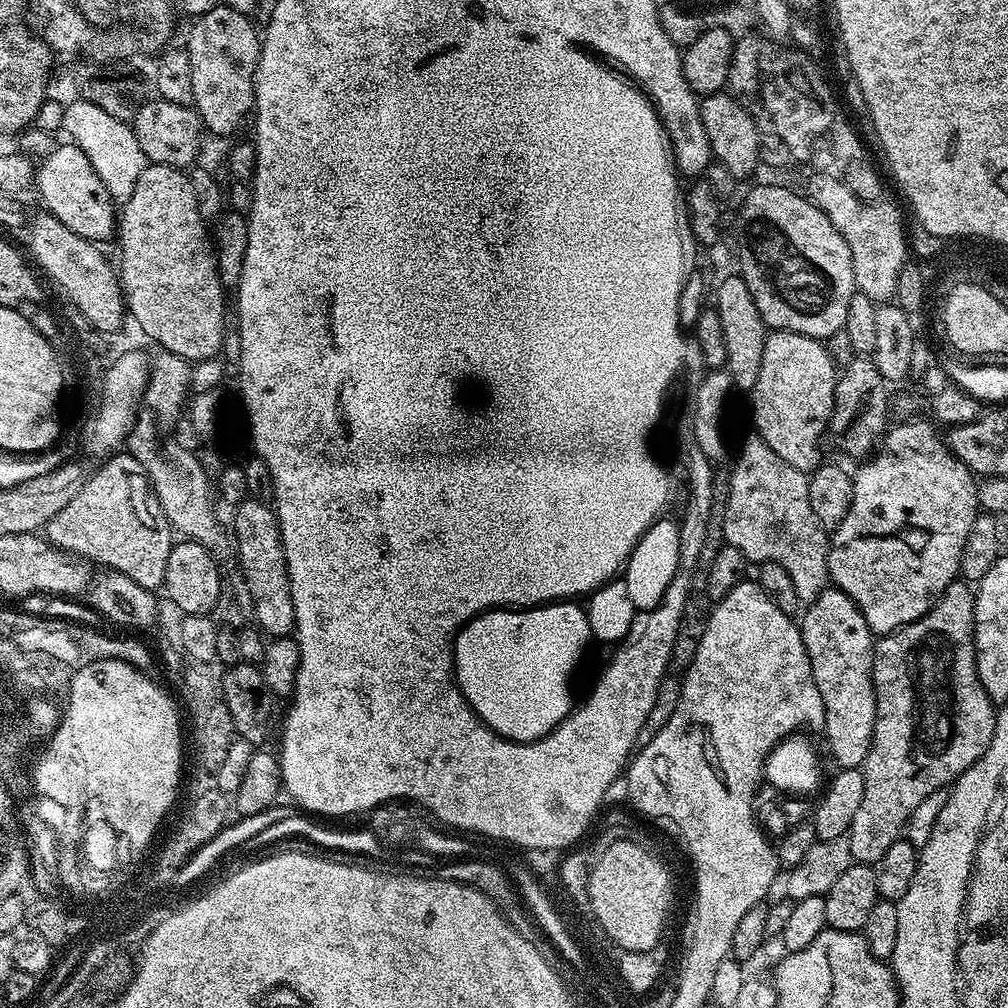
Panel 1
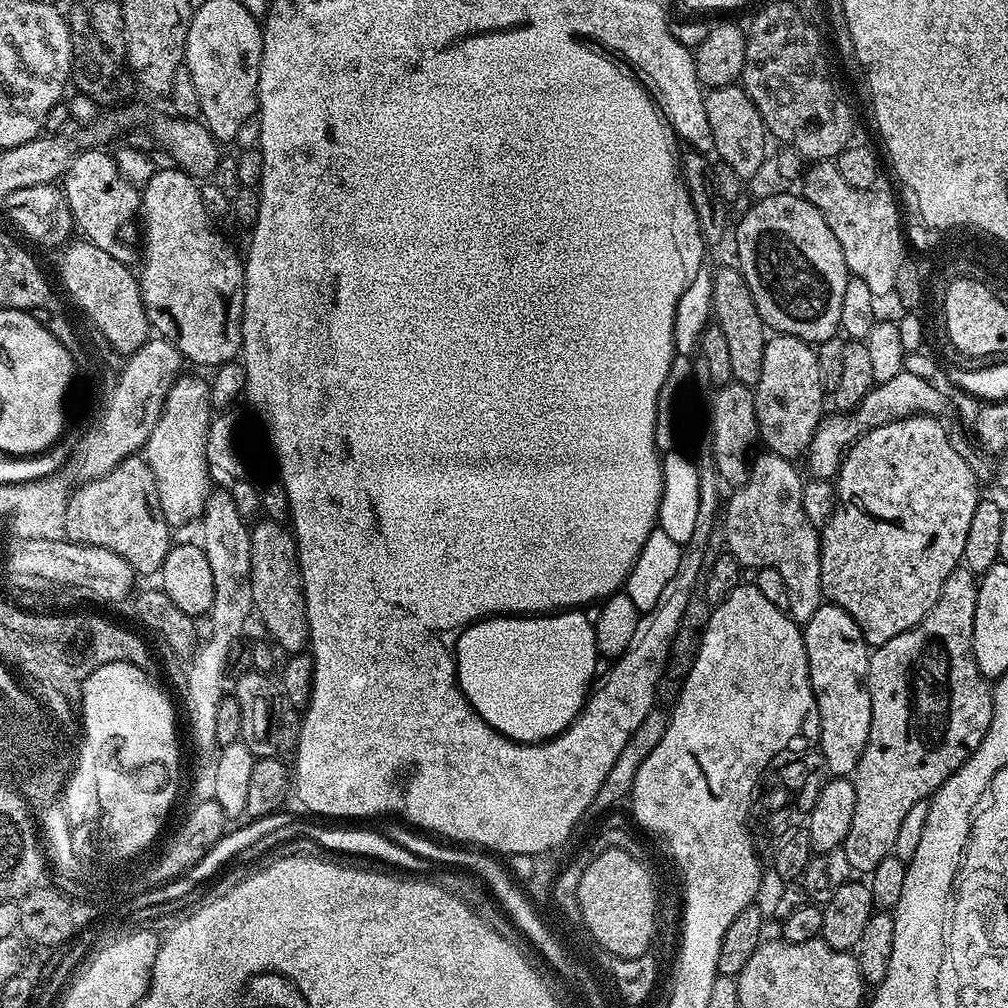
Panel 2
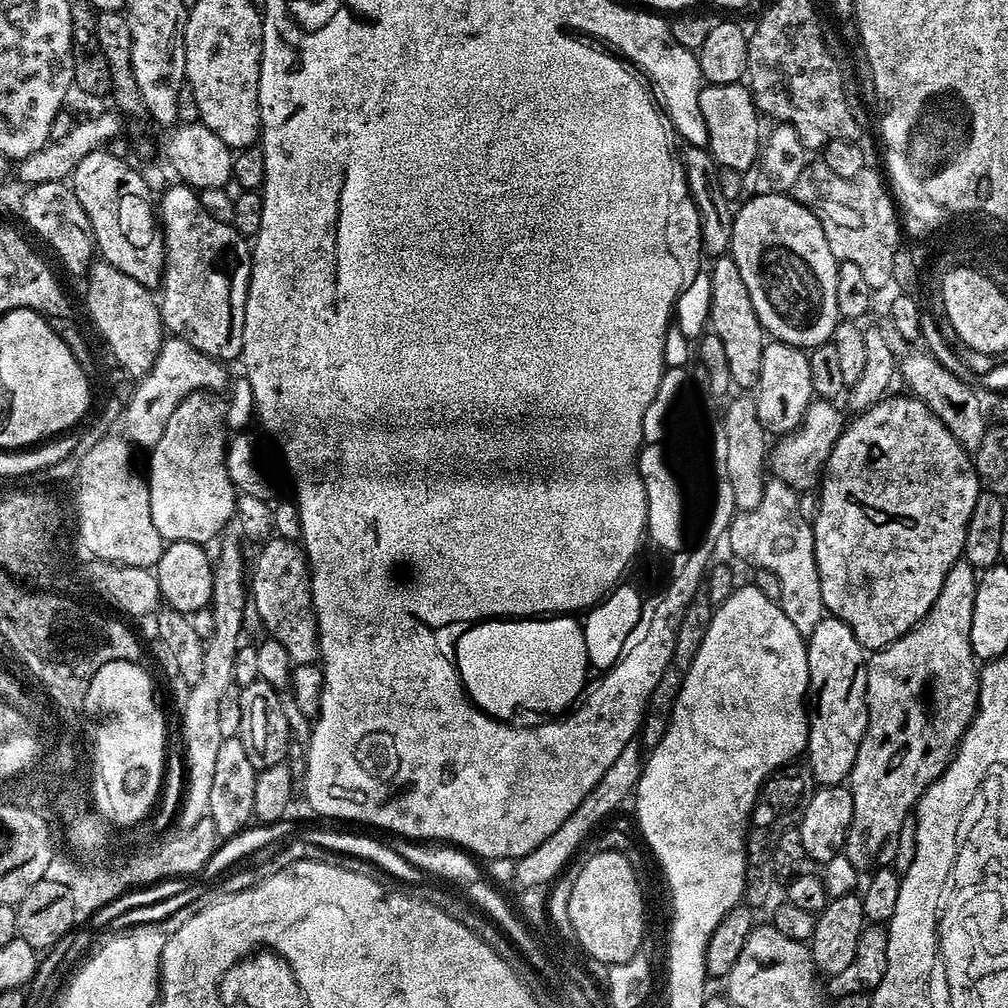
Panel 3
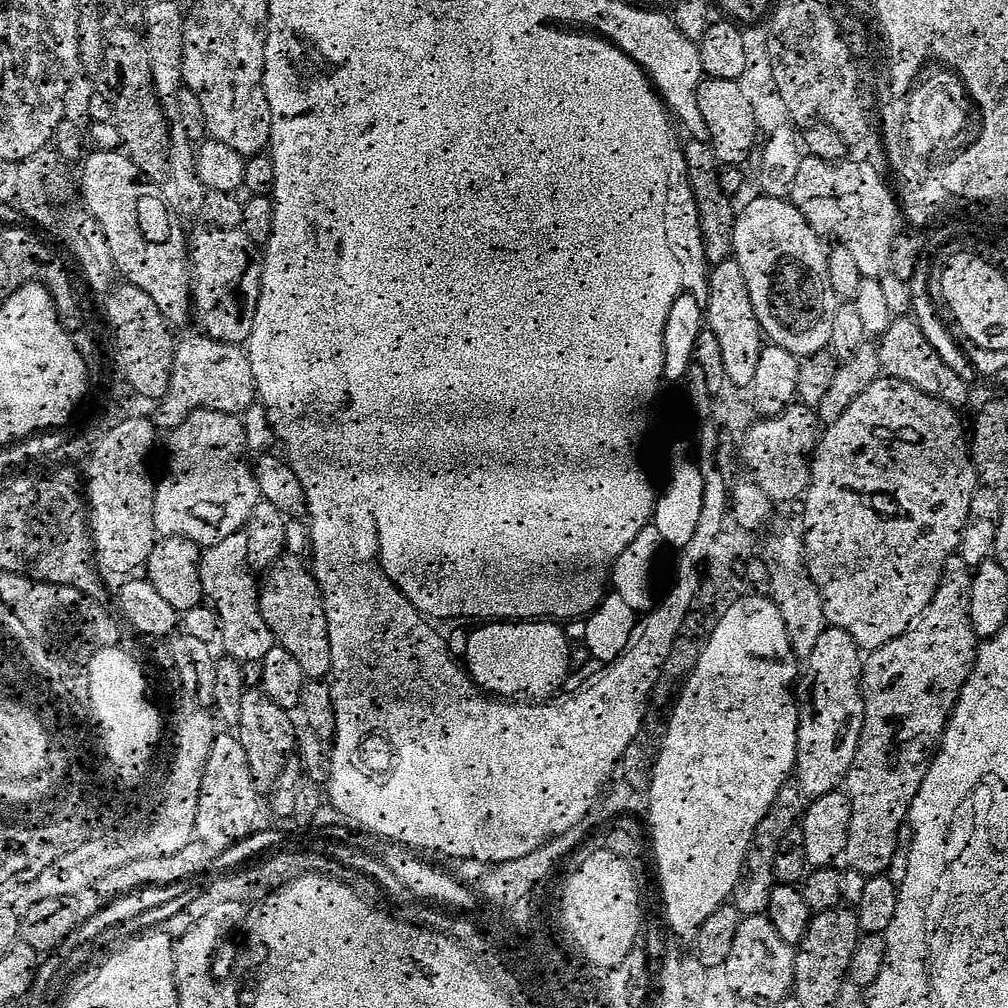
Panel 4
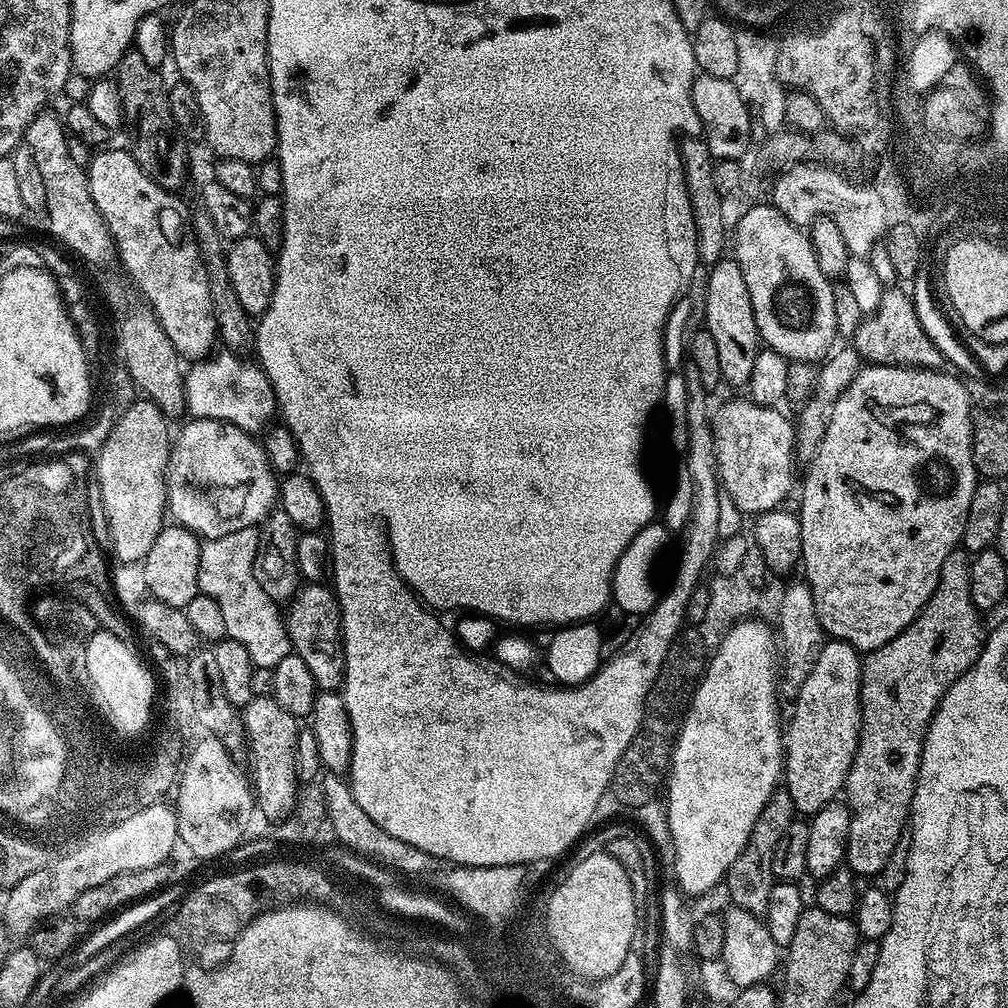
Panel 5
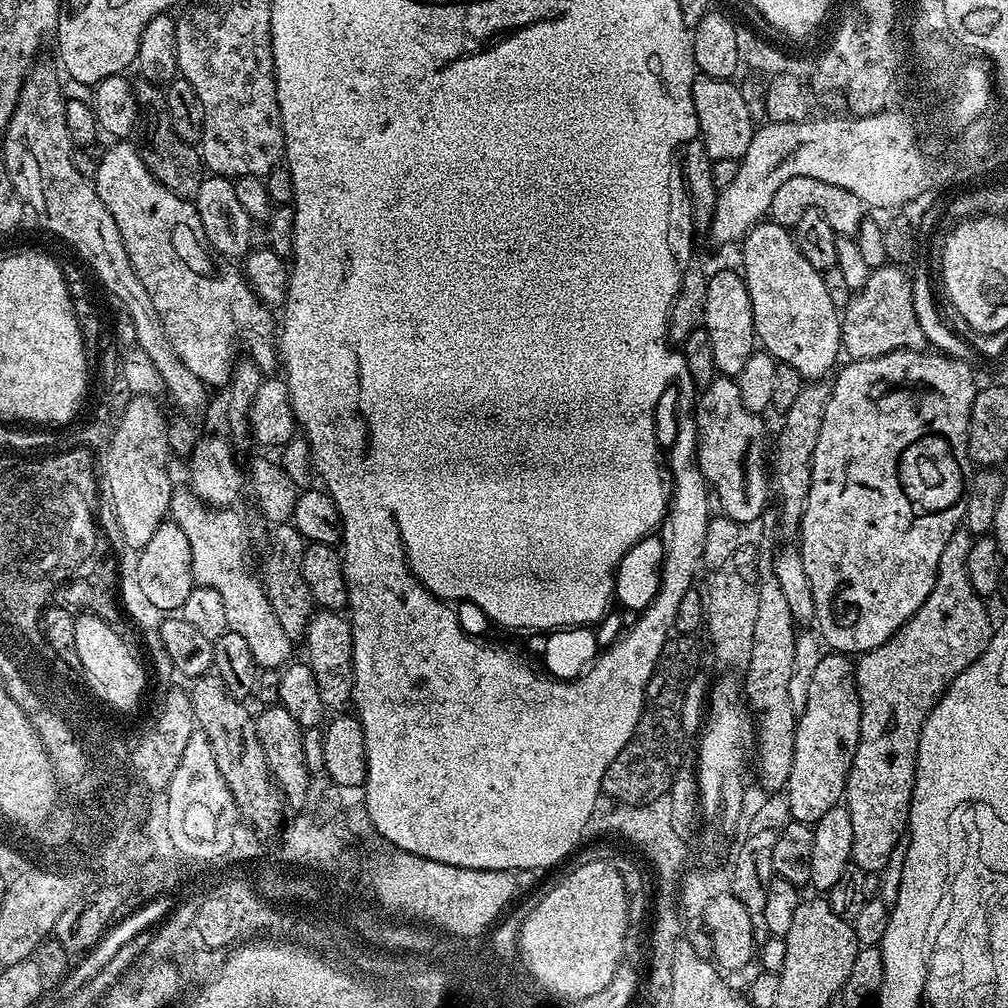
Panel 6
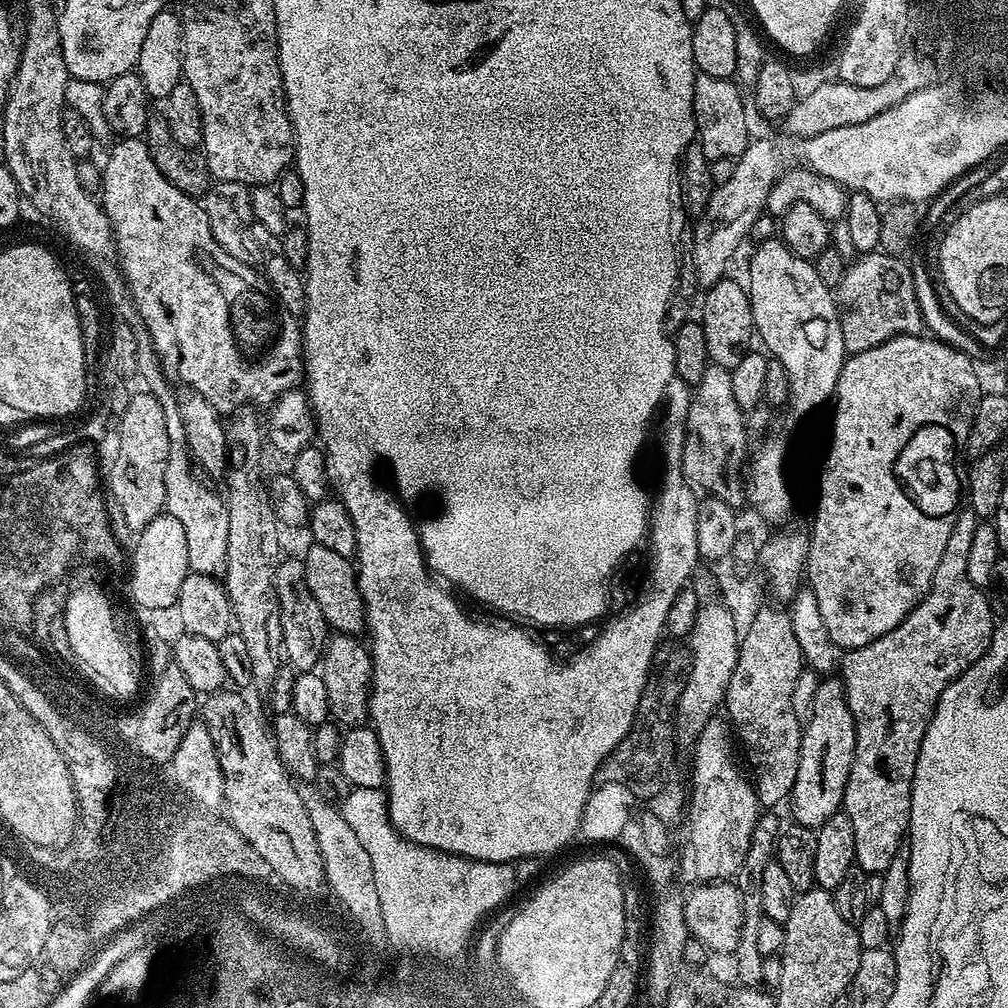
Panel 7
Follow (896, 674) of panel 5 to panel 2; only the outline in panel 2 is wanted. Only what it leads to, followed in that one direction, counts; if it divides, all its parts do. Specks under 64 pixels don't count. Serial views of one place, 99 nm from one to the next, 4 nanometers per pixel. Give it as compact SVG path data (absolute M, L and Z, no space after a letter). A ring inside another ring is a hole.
M958 566L950 570L950 578L946 578L938 602L922 622L898 634L898 638L890 638L890 642L871 649L867 682L872 707L870 734L851 777L856 795L854 818L850 821L850 834L846 834L842 845L853 873L871 874L882 858L893 855L898 830L914 802L928 800L937 792L964 765L966 758L978 750L990 730L992 690L974 658L974 606L978 606L977 573Z

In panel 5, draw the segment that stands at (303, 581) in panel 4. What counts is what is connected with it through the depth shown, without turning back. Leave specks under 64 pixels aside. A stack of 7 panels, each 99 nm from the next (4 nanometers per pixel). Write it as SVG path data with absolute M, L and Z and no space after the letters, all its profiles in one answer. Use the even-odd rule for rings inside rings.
M308 582L297 591L291 600L287 601L288 613L283 613L283 625L287 628L291 651L306 662L310 674L314 674L314 682L320 692L334 692L344 682L344 646L340 631L340 604L336 601L336 593L331 587L323 588L320 582Z

